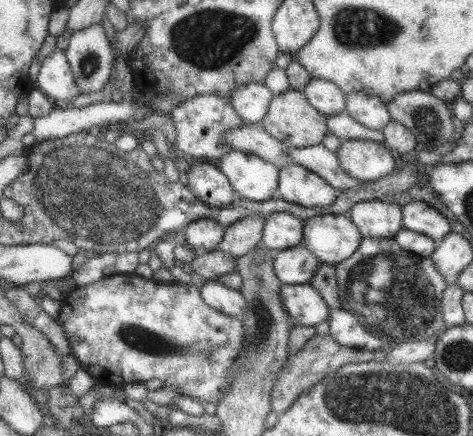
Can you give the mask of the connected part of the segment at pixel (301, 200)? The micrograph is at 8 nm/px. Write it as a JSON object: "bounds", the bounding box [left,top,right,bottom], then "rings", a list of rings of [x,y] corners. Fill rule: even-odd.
{"bounds":[277,163,339,207],"rings":[[[294,163],[279,168],[277,186],[280,199],[302,207],[332,205],[339,194],[321,177]]]}

